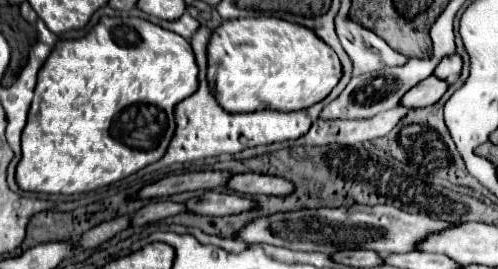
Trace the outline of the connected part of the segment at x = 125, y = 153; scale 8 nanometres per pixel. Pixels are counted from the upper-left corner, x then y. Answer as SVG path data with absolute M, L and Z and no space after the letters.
M102 16L98 20L98 24L82 38L76 40L60 40L56 42L56 46L52 48L50 56L46 58L46 62L42 64L42 68L38 70L38 80L36 80L36 88L34 88L34 98L28 110L28 120L26 126L22 130L22 158L16 166L16 184L22 190L30 190L30 192L42 192L42 194L82 194L82 192L92 192L98 190L102 186L108 186L112 182L118 182L134 172L138 172L140 168L160 160L168 148L168 142L172 140L174 134L174 106L188 98L192 92L196 92L198 88L198 68L192 56L192 48L188 44L188 40L184 40L182 36L164 30L148 20L136 18L136 16Z

